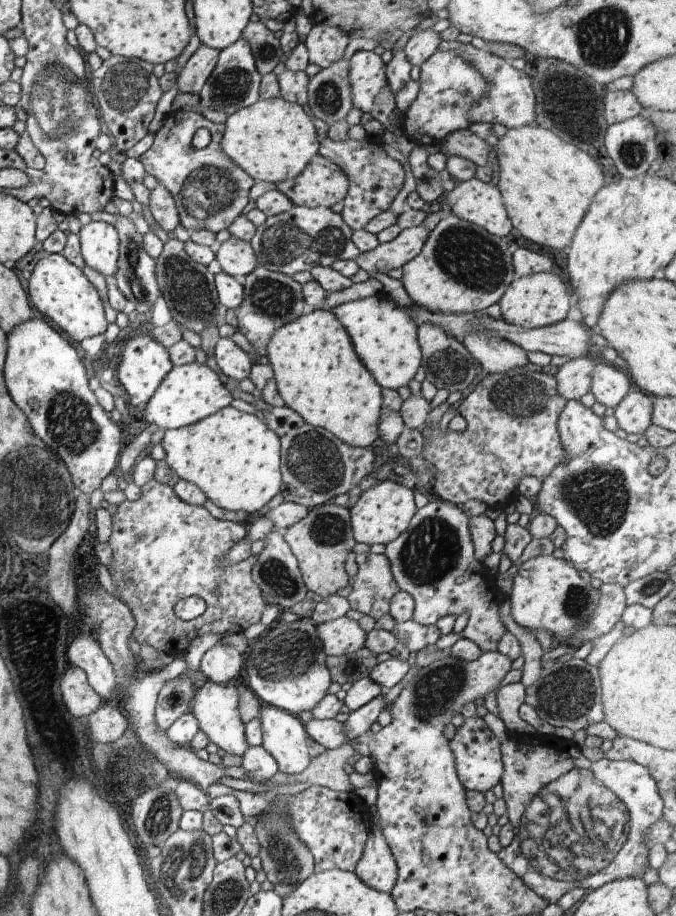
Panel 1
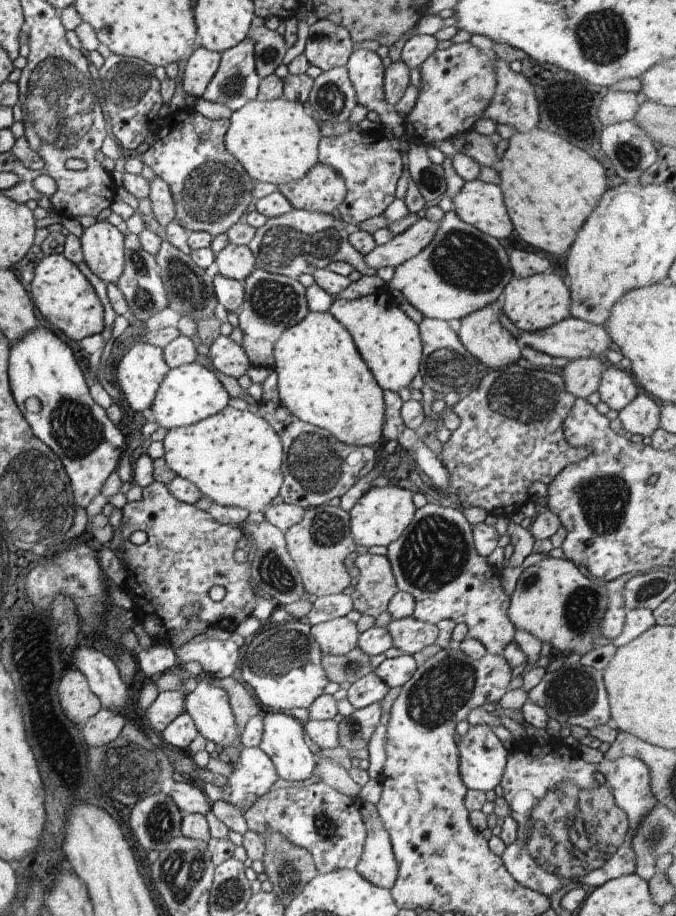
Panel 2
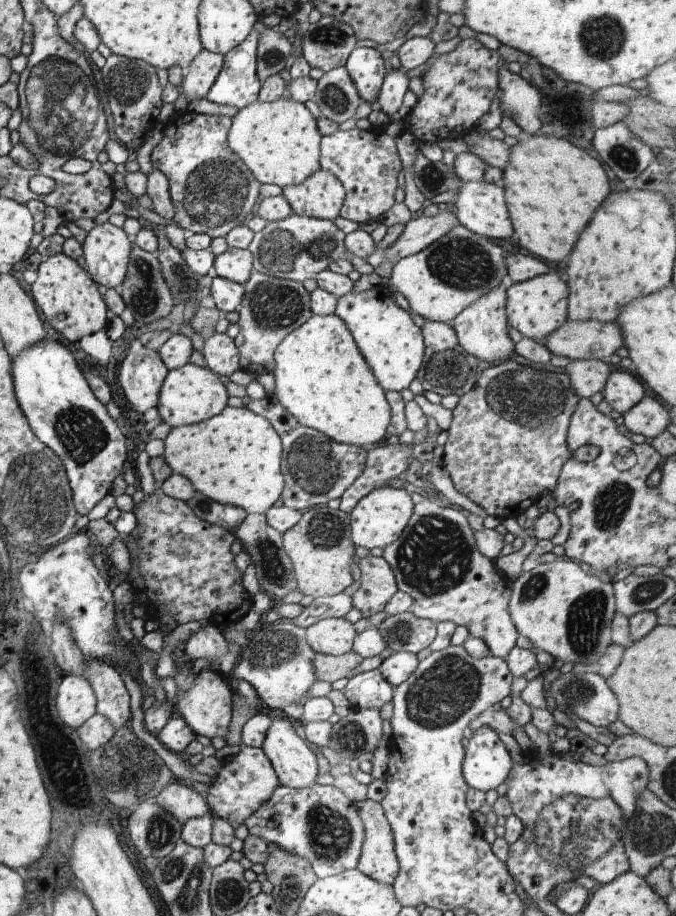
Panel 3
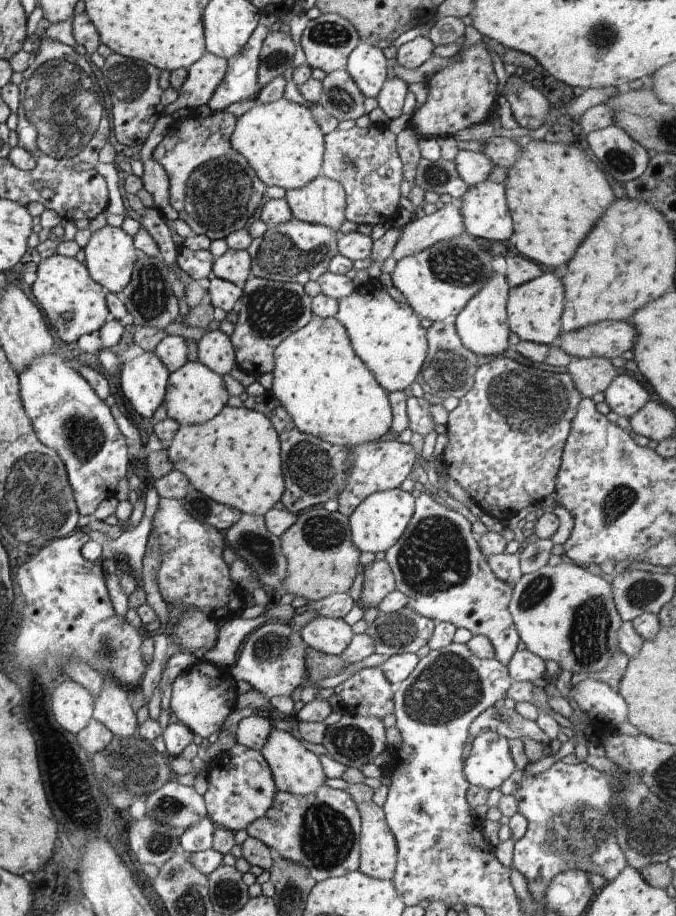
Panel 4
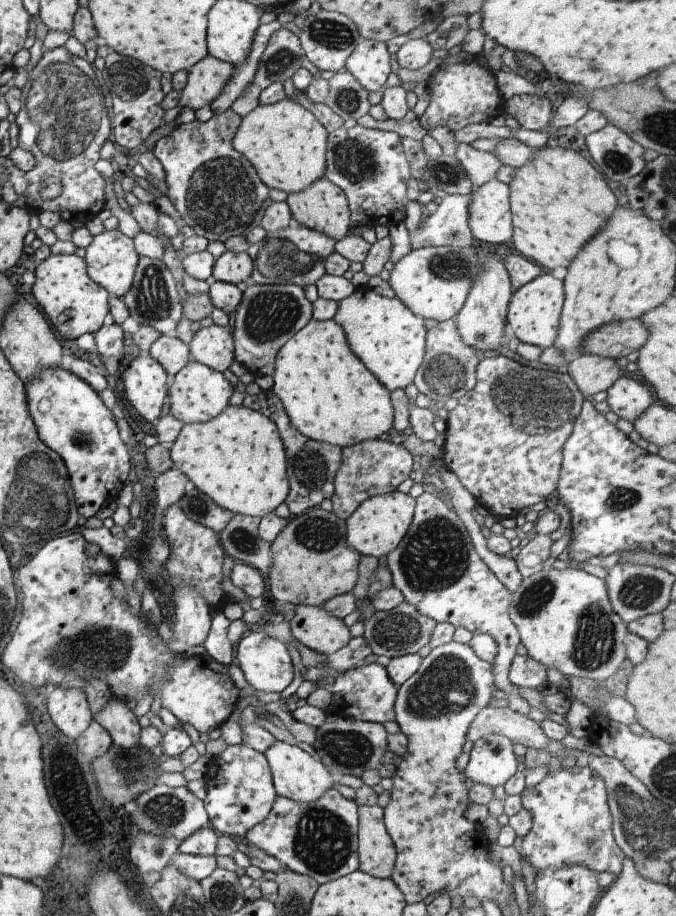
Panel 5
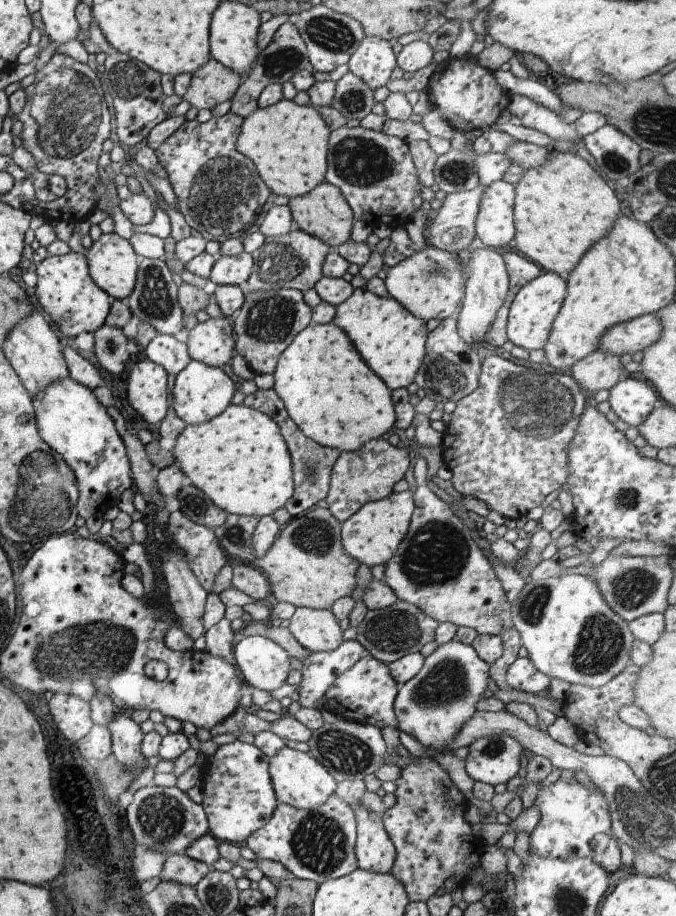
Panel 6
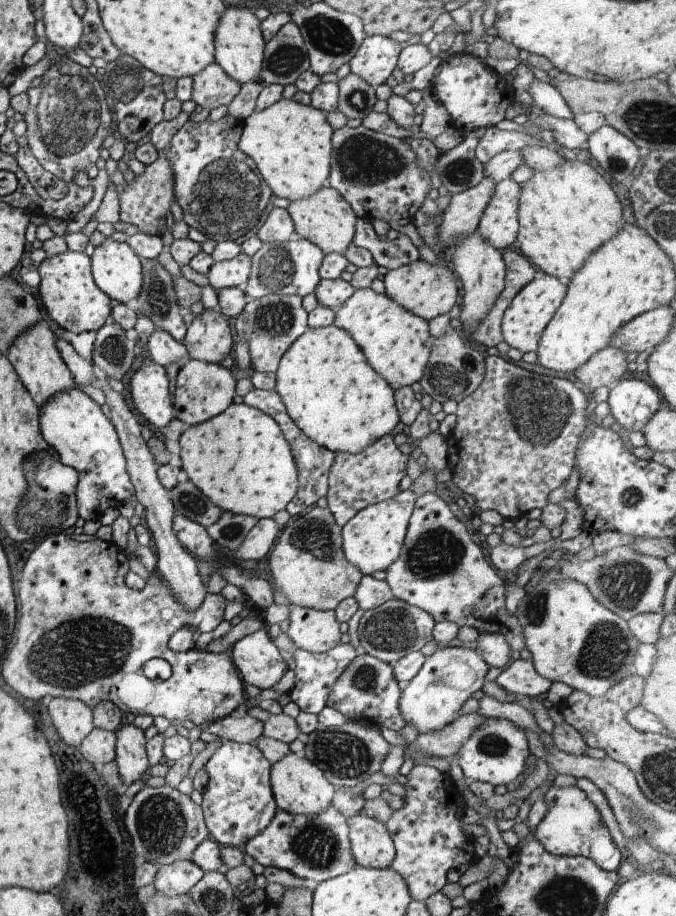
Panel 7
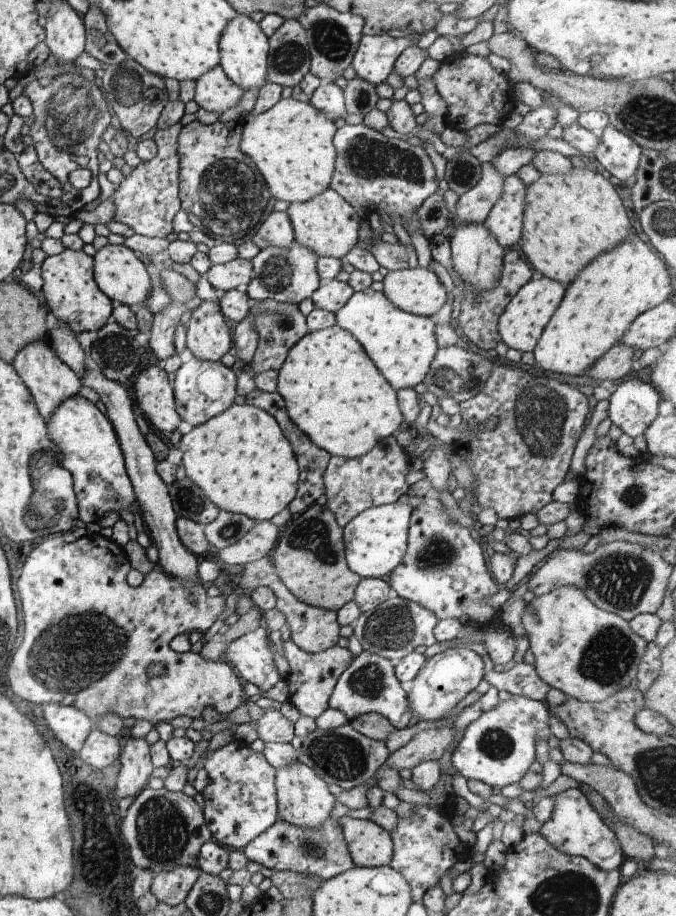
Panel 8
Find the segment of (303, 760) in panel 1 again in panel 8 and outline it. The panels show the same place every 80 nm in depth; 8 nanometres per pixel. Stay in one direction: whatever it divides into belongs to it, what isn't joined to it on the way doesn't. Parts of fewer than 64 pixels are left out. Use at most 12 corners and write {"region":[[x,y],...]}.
{"region":[[303,762],[276,769],[278,819],[324,825],[337,800]]}

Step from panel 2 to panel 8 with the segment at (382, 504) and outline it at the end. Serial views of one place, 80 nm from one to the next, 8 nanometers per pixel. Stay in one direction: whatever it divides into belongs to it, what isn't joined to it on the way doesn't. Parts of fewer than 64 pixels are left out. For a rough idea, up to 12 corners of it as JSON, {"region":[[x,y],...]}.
{"region":[[414,502],[362,511],[343,528],[350,570],[382,579],[402,562]]}

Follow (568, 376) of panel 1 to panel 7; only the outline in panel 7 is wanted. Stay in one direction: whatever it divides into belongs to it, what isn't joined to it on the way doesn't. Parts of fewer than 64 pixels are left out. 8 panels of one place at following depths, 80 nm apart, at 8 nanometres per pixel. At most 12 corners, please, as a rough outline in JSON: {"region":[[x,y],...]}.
{"region":[[610,346],[574,370],[590,393],[620,381],[628,368],[623,350]]}

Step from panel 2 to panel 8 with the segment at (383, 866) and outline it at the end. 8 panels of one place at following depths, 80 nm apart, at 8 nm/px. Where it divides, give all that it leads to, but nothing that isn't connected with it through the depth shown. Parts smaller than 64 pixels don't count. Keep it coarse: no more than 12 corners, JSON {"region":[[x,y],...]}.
{"region":[[339,819],[354,866],[390,865],[391,834],[372,819]]}

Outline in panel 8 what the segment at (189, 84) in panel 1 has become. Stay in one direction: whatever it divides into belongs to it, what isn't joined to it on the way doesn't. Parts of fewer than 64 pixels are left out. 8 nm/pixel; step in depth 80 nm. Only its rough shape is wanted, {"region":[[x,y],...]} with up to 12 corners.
{"region":[[218,64],[195,80],[193,99],[204,110],[235,107],[243,88]]}

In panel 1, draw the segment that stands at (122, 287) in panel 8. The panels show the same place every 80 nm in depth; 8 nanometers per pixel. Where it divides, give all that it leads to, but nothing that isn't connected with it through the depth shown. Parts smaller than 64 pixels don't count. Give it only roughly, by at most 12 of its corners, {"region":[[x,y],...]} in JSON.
{"region":[[106,222],[82,225],[85,263],[107,280],[119,269],[120,240]]}

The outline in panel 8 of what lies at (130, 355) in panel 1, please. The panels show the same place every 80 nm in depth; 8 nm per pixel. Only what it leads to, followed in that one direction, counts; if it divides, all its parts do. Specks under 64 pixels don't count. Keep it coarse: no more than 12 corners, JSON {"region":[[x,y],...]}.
{"region":[[162,365],[142,370],[138,406],[164,436],[182,420],[171,376]]}

